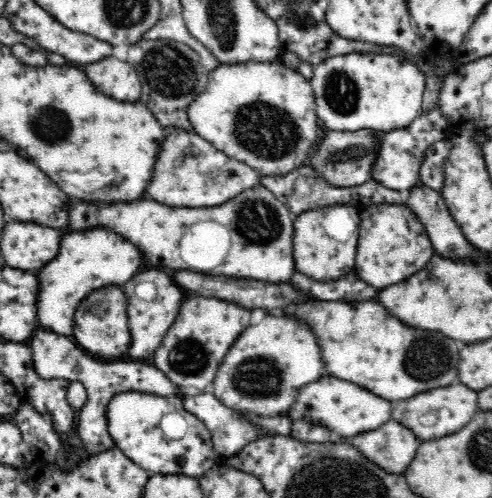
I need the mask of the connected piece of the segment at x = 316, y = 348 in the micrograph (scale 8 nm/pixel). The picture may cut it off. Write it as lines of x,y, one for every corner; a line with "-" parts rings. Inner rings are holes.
266,314
264,320
256,326
248,326
236,342
230,348
227,356
222,360
216,371
214,384
214,396
232,410
242,413
254,413
257,416
274,418
288,412
295,403
300,388
320,380
326,376
322,360
322,350
318,343
318,337
314,331
302,320
294,316
270,316

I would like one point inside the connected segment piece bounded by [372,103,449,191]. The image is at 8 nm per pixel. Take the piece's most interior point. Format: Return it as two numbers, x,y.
400,153

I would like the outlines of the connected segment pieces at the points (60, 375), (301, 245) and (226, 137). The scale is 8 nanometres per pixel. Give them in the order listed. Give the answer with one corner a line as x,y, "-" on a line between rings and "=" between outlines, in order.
38,325
28,342
33,351
33,364
36,373
44,379
68,379
81,382
86,387
87,400
79,410
78,438
89,456
97,455
115,447
112,437
108,432
108,420
106,410
114,396
128,391
150,393
164,398
180,399
184,392
174,385
164,372
154,365
146,366
140,362
98,362
90,358
84,349
66,335
49,331
=
328,205
300,212
294,220
293,255
296,271
314,280
336,280
354,268
361,210
352,205
=
280,59
218,65
210,71
204,90
188,106
187,115
194,132
228,156
256,168
262,176
286,175
305,164
319,144
321,134
311,83
296,69
286,67

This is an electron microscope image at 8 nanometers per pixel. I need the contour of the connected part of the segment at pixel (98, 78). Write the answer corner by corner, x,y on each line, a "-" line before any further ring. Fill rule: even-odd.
108,56
84,68
88,81
100,92
122,102
134,102
141,98
141,83
135,68
127,61

